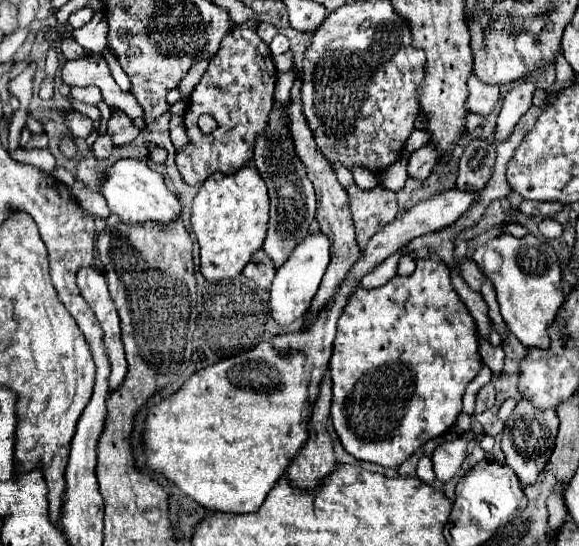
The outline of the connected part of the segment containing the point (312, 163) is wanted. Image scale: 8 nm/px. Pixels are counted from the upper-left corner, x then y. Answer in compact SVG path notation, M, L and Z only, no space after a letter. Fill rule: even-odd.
M285 52L285 54L279 54L275 56L275 68L277 72L293 72L295 74L295 82L293 82L293 88L291 88L291 102L289 102L289 132L291 132L291 138L293 138L293 144L295 144L295 150L297 150L297 156L301 158L301 162L305 164L305 170L309 174L309 180L315 184L315 194L317 194L317 222L319 222L319 230L321 234L325 234L331 242L331 260L329 260L329 266L327 266L327 272L325 272L325 278L319 286L319 292L317 296L313 298L311 302L311 308L309 312L305 314L305 328L309 328L317 318L319 314L331 304L333 300L333 294L337 294L337 290L341 288L341 282L345 282L349 270L355 266L355 262L361 258L361 250L357 246L357 240L355 240L355 232L353 232L353 220L351 220L351 210L349 210L349 204L347 204L347 190L343 190L343 186L339 184L333 168L329 166L329 162L323 158L323 154L317 150L315 146L315 140L313 140L313 134L305 122L305 116L301 112L301 72L297 70L295 66L295 60L293 60L293 52Z

